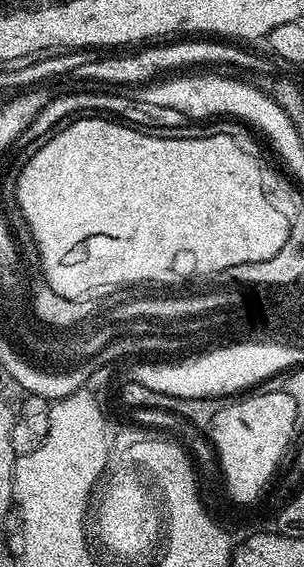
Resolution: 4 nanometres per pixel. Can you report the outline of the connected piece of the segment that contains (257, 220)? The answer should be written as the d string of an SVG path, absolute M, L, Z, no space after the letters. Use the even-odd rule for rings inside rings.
M81 119L75 124L74 128L63 128L57 134L53 134L43 146L38 147L38 150L30 155L26 165L17 171L18 174L18 206L22 209L22 218L26 221L26 226L30 229L30 234L34 237L34 246L36 257L40 263L40 274L44 279L45 284L50 286L52 292L61 292L62 294L82 294L82 290L90 290L90 286L102 286L102 282L130 282L130 278L182 278L182 274L202 274L202 270L210 270L211 272L220 272L221 270L232 268L234 265L248 264L249 262L266 261L275 251L278 251L282 244L288 240L286 237L286 224L281 222L278 214L273 214L270 211L270 206L264 204L262 198L262 190L256 189L256 171L253 164L248 164L245 156L238 154L238 149L232 148L232 143L224 140L216 140L215 138L207 138L200 136L196 140L164 140L152 132L143 132L138 128L125 128L123 123L118 120L89 120Z

